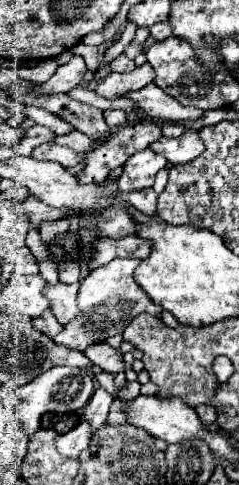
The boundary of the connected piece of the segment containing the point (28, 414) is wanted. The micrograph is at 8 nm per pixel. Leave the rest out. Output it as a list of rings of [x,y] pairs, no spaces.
[[[54,367],[32,379],[28,385],[24,385],[18,395],[22,397],[18,405],[18,417],[24,423],[26,433],[36,433],[36,423],[44,413],[78,413],[86,407],[94,393],[94,373],[90,369],[80,367]]]

